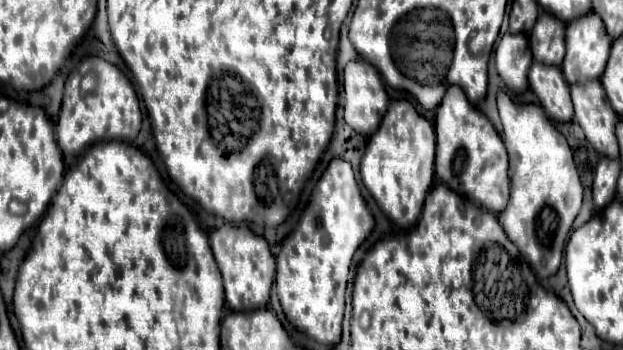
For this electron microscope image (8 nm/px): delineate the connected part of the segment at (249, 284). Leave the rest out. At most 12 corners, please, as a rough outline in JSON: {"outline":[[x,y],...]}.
{"outline":[[244,223],[210,233],[228,307],[266,307],[276,271]]}

